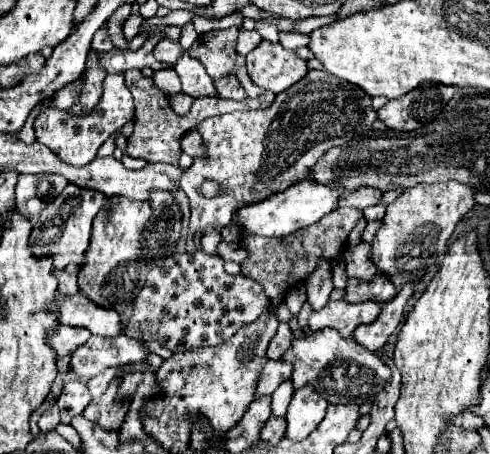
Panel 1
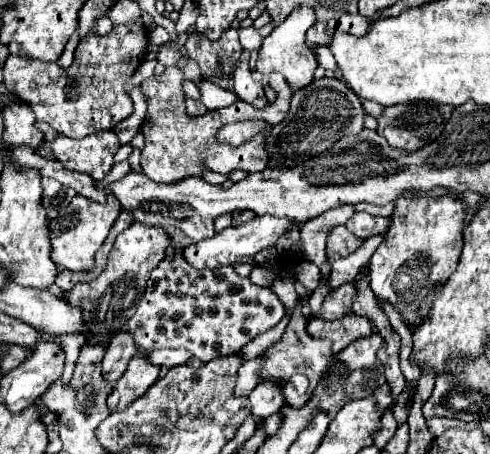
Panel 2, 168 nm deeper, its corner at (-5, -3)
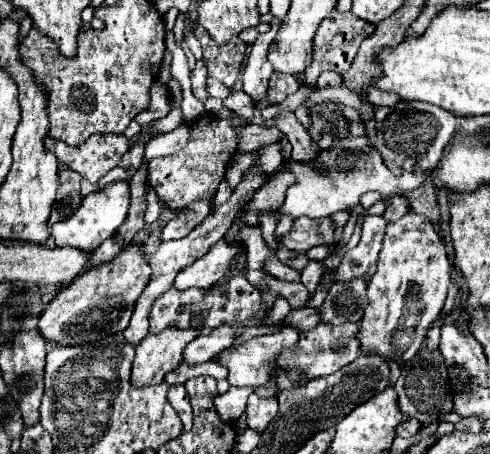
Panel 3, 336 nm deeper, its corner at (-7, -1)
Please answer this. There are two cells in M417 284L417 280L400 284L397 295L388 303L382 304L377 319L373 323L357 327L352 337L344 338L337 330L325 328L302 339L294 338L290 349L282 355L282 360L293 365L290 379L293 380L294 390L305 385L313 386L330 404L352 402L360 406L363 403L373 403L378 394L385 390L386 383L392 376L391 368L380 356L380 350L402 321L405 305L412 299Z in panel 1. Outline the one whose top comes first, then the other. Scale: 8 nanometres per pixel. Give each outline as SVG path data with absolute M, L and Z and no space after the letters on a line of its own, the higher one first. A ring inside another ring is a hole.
M417 280L400 284L397 295L388 303L382 304L381 313L377 319L374 319L373 323L357 327L352 336L353 340L368 348L369 351L380 353L382 347L388 343L389 337L402 321L405 305L412 299L417 284Z
M325 328L306 335L302 339L294 338L292 345L282 360L292 363L294 390L305 385L317 388L321 396L330 404L349 404L360 406L373 403L391 380L392 372L384 358L378 352L369 351L352 337L344 338L337 330Z

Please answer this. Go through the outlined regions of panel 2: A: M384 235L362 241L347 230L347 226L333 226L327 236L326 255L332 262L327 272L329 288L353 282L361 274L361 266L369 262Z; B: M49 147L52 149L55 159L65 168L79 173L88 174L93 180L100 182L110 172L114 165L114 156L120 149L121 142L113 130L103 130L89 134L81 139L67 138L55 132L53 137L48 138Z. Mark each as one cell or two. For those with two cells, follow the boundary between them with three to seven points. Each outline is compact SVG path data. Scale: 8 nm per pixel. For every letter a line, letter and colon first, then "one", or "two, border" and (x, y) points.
A: two, border (363, 241), (345, 257), (332, 262)
B: one

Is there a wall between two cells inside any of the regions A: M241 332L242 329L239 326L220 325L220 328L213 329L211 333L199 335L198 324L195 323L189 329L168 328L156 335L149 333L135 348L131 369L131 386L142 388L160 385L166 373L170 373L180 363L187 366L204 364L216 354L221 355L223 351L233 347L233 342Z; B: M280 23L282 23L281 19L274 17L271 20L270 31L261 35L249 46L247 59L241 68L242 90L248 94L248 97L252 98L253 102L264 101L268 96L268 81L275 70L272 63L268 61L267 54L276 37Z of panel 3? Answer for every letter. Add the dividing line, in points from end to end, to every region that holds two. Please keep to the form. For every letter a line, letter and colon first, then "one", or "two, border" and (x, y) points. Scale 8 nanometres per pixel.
A: two, border (198, 335), (183, 348), (181, 362)
B: one

